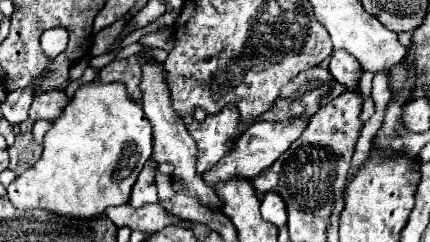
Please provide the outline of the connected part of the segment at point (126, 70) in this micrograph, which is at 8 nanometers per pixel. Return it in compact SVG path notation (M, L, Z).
M138 54L124 58L124 60L112 60L104 68L98 70L100 82L124 82L130 100L136 100L136 104L142 104L142 92L140 92L140 80L142 80L142 64L144 58Z

